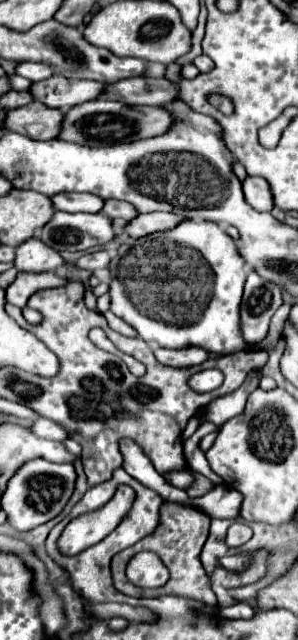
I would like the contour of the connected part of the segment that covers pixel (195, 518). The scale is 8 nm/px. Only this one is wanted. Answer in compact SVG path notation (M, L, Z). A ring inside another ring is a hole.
M162 503L160 523L154 529L154 533L148 535L148 537L144 537L136 545L120 551L118 555L114 555L114 559L112 559L112 579L114 579L114 587L120 593L126 593L130 597L156 597L156 595L196 597L196 587L200 587L202 583L210 583L210 577L206 575L206 571L204 571L204 567L200 563L200 551L202 551L202 547L204 547L204 543L208 539L208 531L210 531L210 517L208 515L196 511L194 507L188 507L188 505ZM140 551L154 551L164 561L164 565L170 571L170 581L164 587L160 587L160 589L142 589L142 587L134 587L126 579L126 565Z

